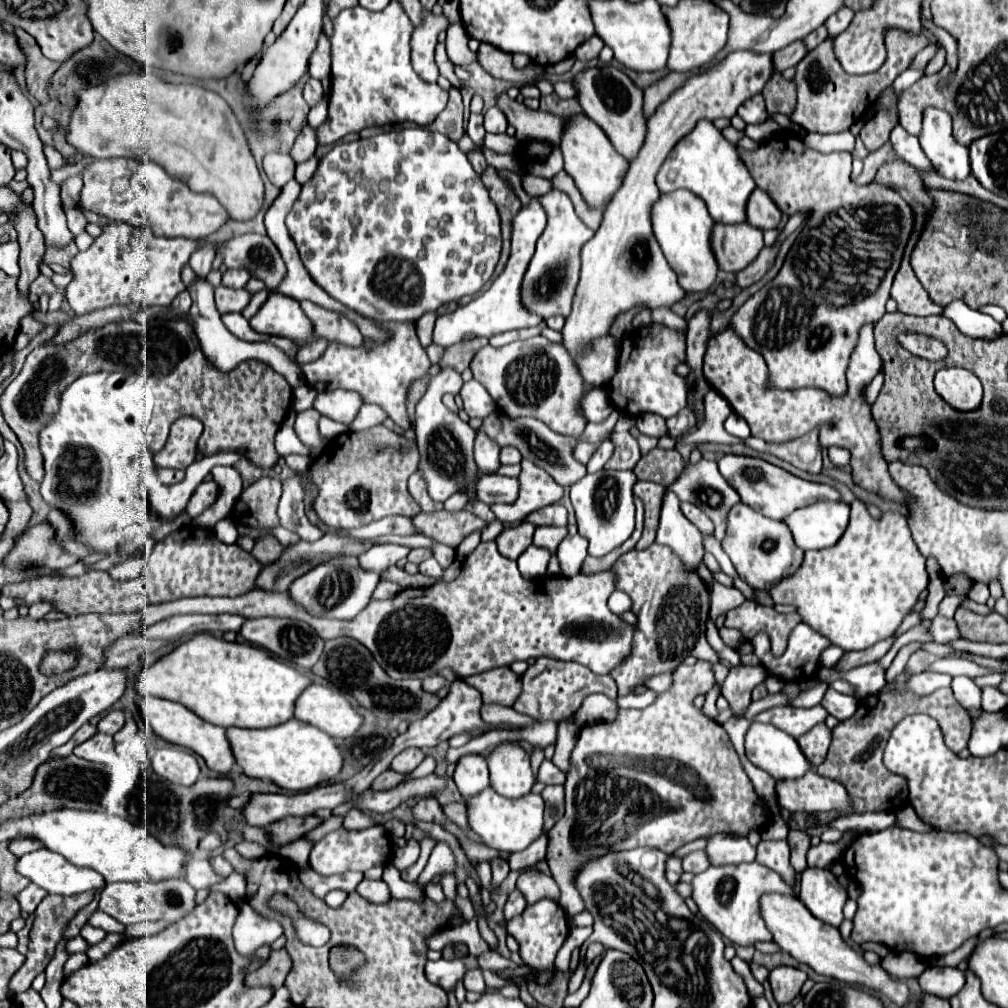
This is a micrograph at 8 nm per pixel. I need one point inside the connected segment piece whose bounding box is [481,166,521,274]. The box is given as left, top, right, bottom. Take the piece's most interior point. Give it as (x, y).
(508, 204)

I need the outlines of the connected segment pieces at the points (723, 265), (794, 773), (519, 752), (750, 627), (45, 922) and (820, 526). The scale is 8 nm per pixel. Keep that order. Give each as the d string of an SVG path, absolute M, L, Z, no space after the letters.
M715 224L711 244L713 244L713 252L719 262L719 270L739 272L749 262L753 262L755 256L759 254L759 250L763 248L763 232L753 228L751 224L731 224L729 228L725 228L725 224Z
M751 722L745 734L745 752L755 766L767 770L775 780L801 778L811 768L797 740L773 724Z
M517 742L499 744L487 756L487 764L491 774L491 788L497 794L505 798L517 798L531 792L535 778L529 766L529 754L517 746Z
M745 600L739 608L733 608L727 612L725 626L741 630L741 634L747 640L757 636L759 632L765 632L771 640L773 654L781 656L787 648L789 630L793 630L799 622L801 622L801 616L797 616L797 612L779 614L771 606L763 606L763 604Z
M83 892L83 894L77 894L77 896L53 896L53 894L47 894L47 896L39 902L39 906L37 906L37 910L35 910L37 918L35 918L35 924L33 924L33 928L31 928L29 952L27 952L27 956L25 956L23 966L13 974L13 978L11 978L11 982L9 982L9 992L13 992L13 996L17 996L17 994L21 994L21 992L25 992L25 990L31 988L31 982L35 980L35 976L41 974L41 972L45 970L45 966L49 964L49 960L53 958L55 948L57 948L57 944L59 944L59 940L61 940L61 932L63 932L65 924L75 916L75 912L77 912L79 908L83 908L83 906L89 904L91 900L93 900L93 892Z
M821 500L799 508L783 520L793 532L801 550L821 550L835 546L849 524L849 506L843 502Z

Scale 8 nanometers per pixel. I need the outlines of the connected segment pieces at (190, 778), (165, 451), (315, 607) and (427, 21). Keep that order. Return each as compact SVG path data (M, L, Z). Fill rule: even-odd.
M169 746L157 750L153 756L153 770L179 786L191 786L199 778L199 764L189 750L179 746Z
M185 416L171 426L167 444L155 454L155 464L163 468L185 470L197 458L197 440L203 432L203 424L197 418Z
M339 556L333 558L301 578L297 578L289 588L289 598L293 598L295 604L301 604L311 616L323 616L323 618L337 618L337 620L351 620L357 616L371 600L371 594L379 582L379 576L373 572L365 572L359 568L357 558Z
M423 12L423 26L415 28L411 36L411 62L419 78L425 82L437 82L439 78L439 70L433 60L433 50L437 44L437 34L441 30L447 30L445 16Z

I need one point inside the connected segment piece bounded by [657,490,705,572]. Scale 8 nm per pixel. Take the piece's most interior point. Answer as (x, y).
(675, 531)

